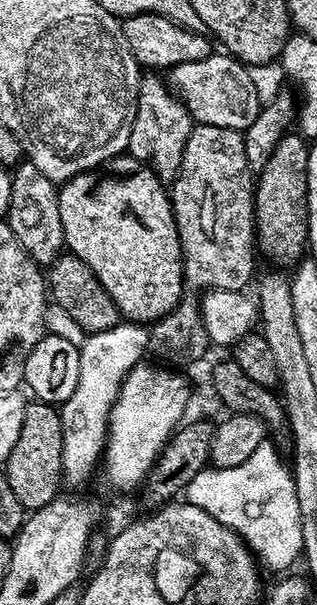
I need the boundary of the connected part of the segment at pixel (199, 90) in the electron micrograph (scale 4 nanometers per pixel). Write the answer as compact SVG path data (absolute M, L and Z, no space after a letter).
M214 52L210 57L198 61L186 61L171 67L168 75L171 87L184 101L197 125L231 130L243 130L257 119L261 104L247 67L232 55Z

